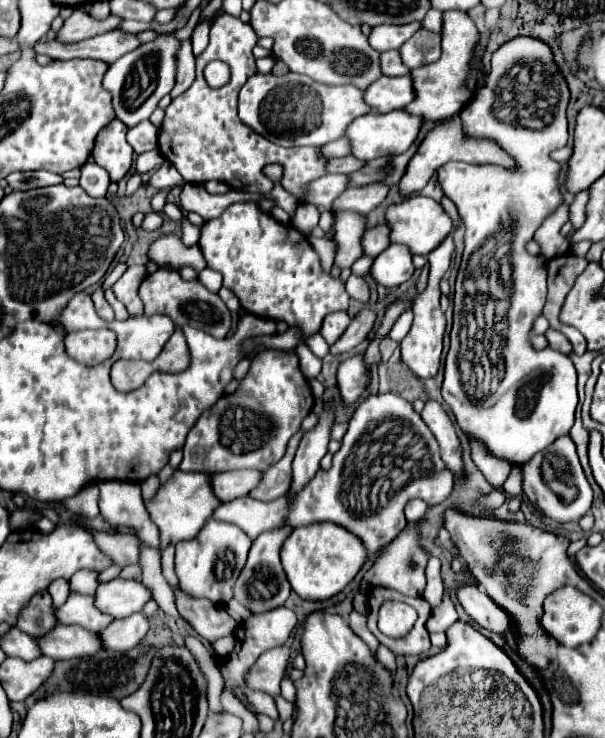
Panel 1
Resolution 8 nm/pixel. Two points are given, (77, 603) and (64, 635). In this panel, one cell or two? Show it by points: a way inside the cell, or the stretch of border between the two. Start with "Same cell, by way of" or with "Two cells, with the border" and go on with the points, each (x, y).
Two cells, with the border (57, 624), (80, 625), (83, 626), (86, 630), (88, 630), (88, 632), (93, 632), (94, 634), (98, 635)

